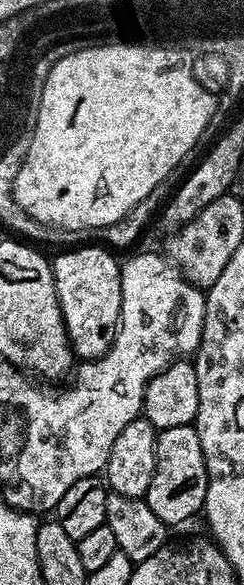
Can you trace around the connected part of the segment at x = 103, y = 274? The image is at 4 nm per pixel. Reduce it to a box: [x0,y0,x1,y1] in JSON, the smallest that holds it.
[53,244,120,360]

